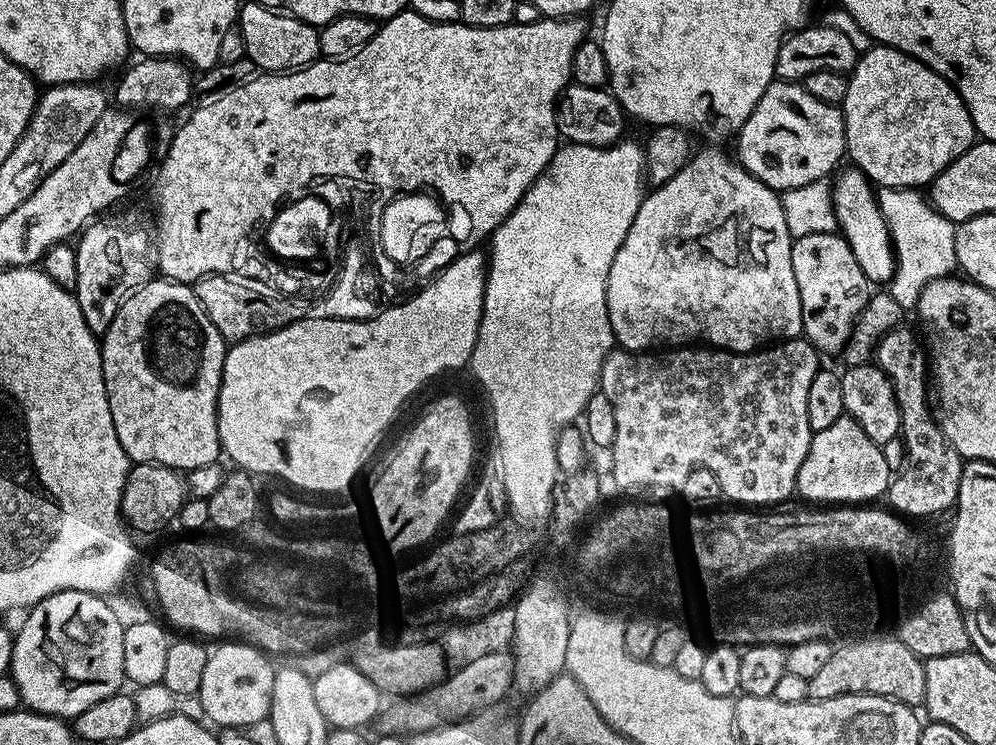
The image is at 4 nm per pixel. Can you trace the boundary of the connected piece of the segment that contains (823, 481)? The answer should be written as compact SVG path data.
M845 414L838 418L838 422L833 422L827 430L812 433L810 450L806 450L806 458L802 458L802 466L798 470L796 492L804 499L801 501L811 502L816 506L864 506L869 502L878 501L876 499L879 496L881 499L887 493L889 483L890 470L886 466L883 447L870 442L870 438L866 438L866 430L862 430L862 426L854 422L854 418Z

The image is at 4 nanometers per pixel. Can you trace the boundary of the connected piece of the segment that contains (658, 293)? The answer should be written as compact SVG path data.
M697 151L689 160L688 166L682 170L678 170L678 174L674 174L674 178L670 178L670 182L666 182L661 188L652 188L645 195L644 200L640 204L638 214L634 214L634 222L630 226L630 230L626 234L626 238L622 242L622 246L618 250L618 254L614 254L614 262L610 266L610 274L606 278L606 310L610 318L610 326L612 327L612 335L615 343L621 348L625 348L628 352L647 352L649 350L671 350L677 346L692 346L699 342L704 346L711 346L726 352L755 352L767 345L769 342L779 342L781 340L791 340L799 337L804 331L802 326L802 298L798 298L798 282L794 279L794 266L792 265L792 241L793 237L790 230L786 226L786 214L782 210L782 202L780 196L771 188L766 186L758 178L754 178L754 174L750 174L735 159L730 158L724 152L700 152Z

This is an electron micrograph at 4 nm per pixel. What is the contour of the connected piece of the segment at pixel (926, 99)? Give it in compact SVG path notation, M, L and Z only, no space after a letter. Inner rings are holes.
M873 46L857 59L848 76L848 89L842 105L846 130L846 156L873 185L880 188L923 189L955 156L962 155L977 143L978 133L970 118L966 102L957 94L955 86L944 76L920 60L899 52L897 48Z

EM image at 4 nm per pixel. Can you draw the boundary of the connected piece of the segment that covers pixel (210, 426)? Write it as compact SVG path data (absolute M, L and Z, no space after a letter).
M153 278L149 284L142 285L137 292L131 292L125 298L114 318L114 322L110 322L110 330L105 332L102 337L100 365L104 375L106 394L110 402L110 414L114 422L114 430L118 434L118 442L124 447L124 453L127 454L129 461L137 464L161 464L177 470L189 470L206 466L221 459L222 449L218 438L216 407L220 401L220 383L224 373L225 351L226 342L222 338L222 334L218 334L218 326L214 326L214 322L210 322L206 310L202 310L202 306L196 297L195 287L191 283L167 278Z

